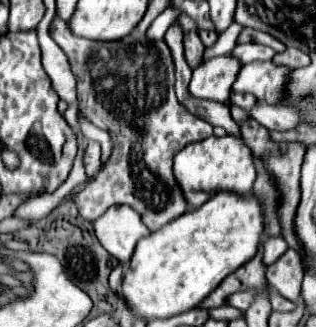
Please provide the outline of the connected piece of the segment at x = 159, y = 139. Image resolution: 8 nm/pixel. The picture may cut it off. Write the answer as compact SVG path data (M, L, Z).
M54 16L50 24L50 36L52 40L64 50L64 54L70 60L72 72L78 82L78 106L84 112L88 120L104 128L112 138L112 154L100 168L100 172L86 184L84 190L72 196L72 202L76 204L80 216L88 222L94 222L100 218L110 206L114 204L128 204L132 206L140 216L142 222L148 226L150 232L160 230L170 220L178 218L188 210L188 202L184 198L182 188L178 186L174 172L172 172L172 160L174 156L188 144L204 140L212 136L212 126L194 114L190 114L174 94L174 62L170 48L164 40L150 40L144 34L128 34L114 42L98 42L88 38L78 38L72 34L70 26Z

